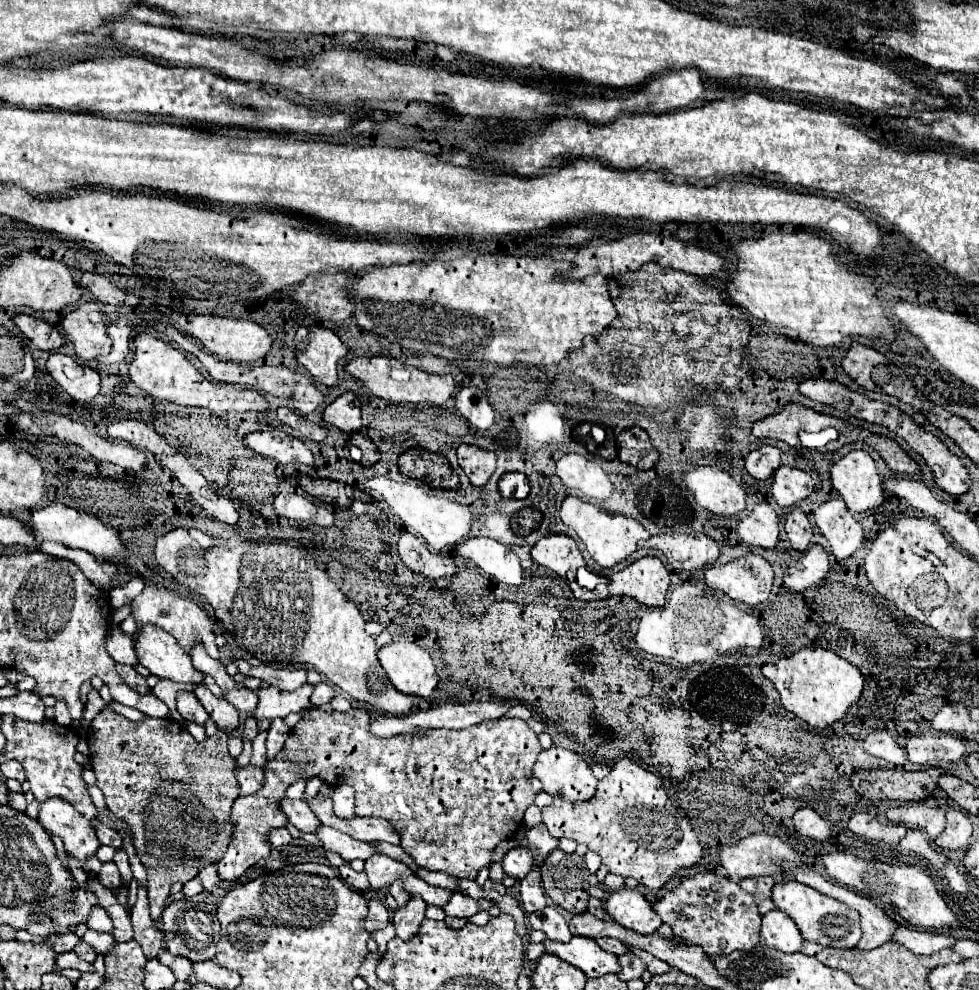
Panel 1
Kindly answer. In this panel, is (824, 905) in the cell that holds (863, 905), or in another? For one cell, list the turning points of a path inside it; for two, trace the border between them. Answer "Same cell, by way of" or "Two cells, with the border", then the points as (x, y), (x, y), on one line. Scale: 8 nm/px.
Two cells, with the border (790, 878), (807, 884), (814, 888), (814, 890), (826, 896), (831, 896), (847, 904), (850, 908), (855, 908), (860, 913), (862, 937), (857, 947)

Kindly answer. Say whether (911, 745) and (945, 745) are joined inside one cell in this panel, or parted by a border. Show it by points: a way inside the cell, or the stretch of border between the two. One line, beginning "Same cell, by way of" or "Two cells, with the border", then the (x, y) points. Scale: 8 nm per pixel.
Same cell, by way of (928, 743)

